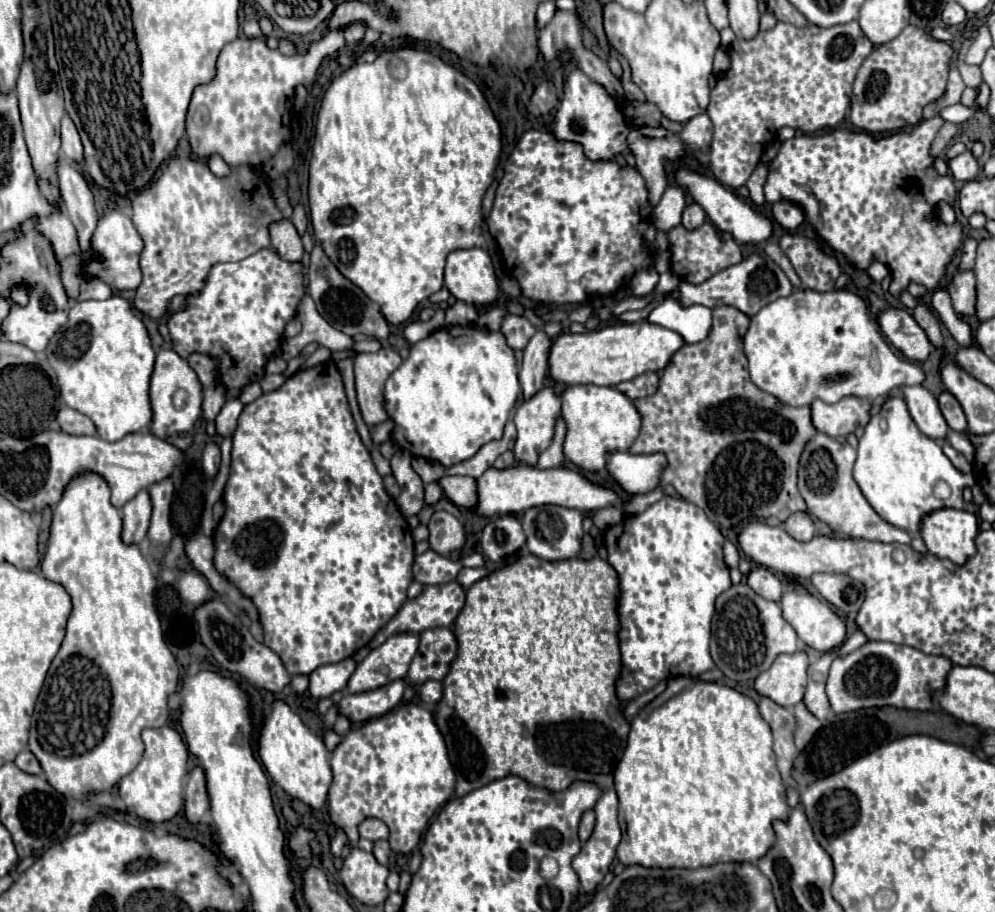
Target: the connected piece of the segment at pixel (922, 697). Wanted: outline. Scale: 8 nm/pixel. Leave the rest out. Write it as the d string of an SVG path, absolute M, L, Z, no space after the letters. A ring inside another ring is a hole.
M867 642L855 652L833 660L825 692L835 714L873 706L931 710L931 690L941 690L945 686L945 676L951 666L953 664L943 656L925 656L923 652L909 646L895 646L891 642Z

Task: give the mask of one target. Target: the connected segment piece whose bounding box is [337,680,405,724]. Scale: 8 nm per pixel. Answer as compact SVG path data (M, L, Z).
M395 680L383 688L371 690L371 692L361 692L361 694L345 694L337 702L339 714L347 716L353 724L367 722L371 718L383 716L389 710L393 710L403 696L405 684L403 680Z

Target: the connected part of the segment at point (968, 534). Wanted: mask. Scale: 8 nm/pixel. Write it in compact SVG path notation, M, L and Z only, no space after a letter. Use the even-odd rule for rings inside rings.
M941 508L925 514L921 520L921 538L927 550L939 558L947 558L953 564L963 564L975 550L975 536L979 524L975 514L967 510Z

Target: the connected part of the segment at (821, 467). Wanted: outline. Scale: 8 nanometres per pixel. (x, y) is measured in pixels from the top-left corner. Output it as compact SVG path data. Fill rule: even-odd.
M817 432L813 440L809 440L799 466L799 492L807 504L809 514L813 514L819 522L829 526L837 536L847 538L865 538L865 540L881 540L895 544L909 544L909 532L885 522L871 508L867 498L861 494L857 482L851 476L857 452L847 442L835 440L827 434Z

